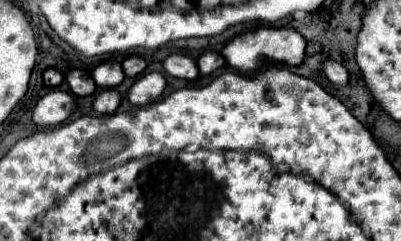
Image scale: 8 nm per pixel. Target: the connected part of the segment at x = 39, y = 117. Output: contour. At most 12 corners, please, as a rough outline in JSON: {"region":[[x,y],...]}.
{"region":[[51,89],[33,109],[37,127],[57,127],[75,109],[71,93]]}

